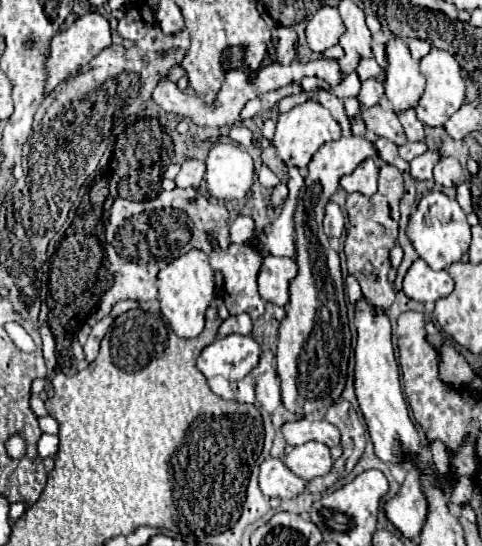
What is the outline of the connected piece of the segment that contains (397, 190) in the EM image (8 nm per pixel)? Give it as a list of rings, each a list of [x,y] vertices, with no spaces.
[[[383,163],[379,169],[379,189],[375,195],[367,197],[361,193],[351,193],[347,197],[345,209],[349,215],[349,229],[345,239],[345,255],[347,255],[347,269],[353,273],[363,289],[365,299],[375,309],[389,309],[395,293],[393,285],[387,279],[391,269],[389,249],[397,241],[397,223],[399,223],[399,199],[403,195],[403,175],[397,167]]]

